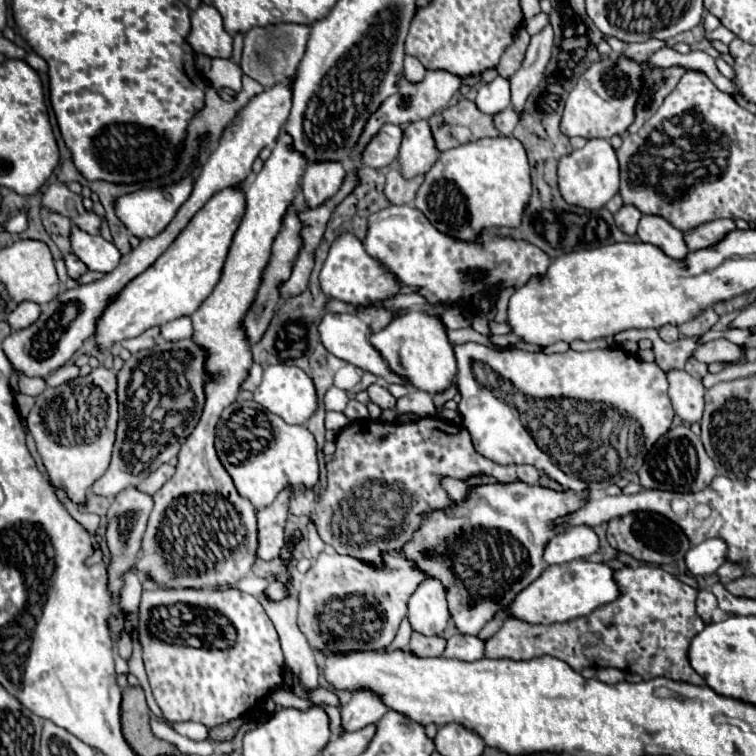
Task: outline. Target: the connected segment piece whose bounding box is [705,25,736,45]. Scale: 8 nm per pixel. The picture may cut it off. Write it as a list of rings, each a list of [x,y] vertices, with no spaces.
[[[721,25],[715,29],[715,31],[707,33],[705,38],[708,40],[719,40],[722,43],[729,45],[730,42],[736,38],[736,35]]]

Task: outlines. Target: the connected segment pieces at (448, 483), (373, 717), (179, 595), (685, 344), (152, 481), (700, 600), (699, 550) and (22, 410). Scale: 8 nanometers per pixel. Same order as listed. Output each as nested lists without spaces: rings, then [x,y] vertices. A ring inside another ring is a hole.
[[[444,477],[441,480],[441,484],[443,485],[443,489],[447,491],[449,497],[451,497],[452,501],[456,503],[463,501],[470,491],[469,484],[450,477]]]
[[[357,689],[357,693],[351,695],[351,701],[341,709],[347,731],[357,731],[377,723],[385,713],[387,709],[381,705],[381,697],[377,697],[377,693],[369,693],[369,689]]]
[[[155,589],[143,591],[139,605],[139,635],[151,693],[169,721],[195,721],[217,727],[243,715],[273,687],[283,683],[283,653],[277,631],[263,605],[239,589]]]
[[[643,329],[643,331],[631,331],[631,337],[635,335],[635,339],[639,337],[647,337],[653,341],[653,351],[655,351],[655,361],[663,371],[669,369],[683,369],[685,361],[689,357],[693,357],[695,349],[701,345],[699,343],[699,335],[697,337],[687,337],[687,339],[679,339],[675,343],[665,343],[655,329]]]
[[[161,465],[157,471],[153,471],[145,481],[141,481],[137,485],[137,489],[141,489],[141,493],[149,493],[153,495],[157,489],[161,489],[171,477],[173,477],[175,469],[171,465]]]
[[[701,589],[699,595],[697,595],[697,613],[699,613],[699,617],[705,623],[711,623],[711,615],[713,615],[715,609],[717,609],[717,597],[711,591]]]
[[[707,539],[687,551],[685,563],[691,575],[709,575],[725,563],[725,553],[727,547],[721,539]]]
[[[17,393],[15,395],[15,403],[17,406],[17,411],[21,417],[27,417],[27,413],[31,411],[31,407],[33,407],[33,397],[29,397],[29,395],[23,395],[23,393]]]

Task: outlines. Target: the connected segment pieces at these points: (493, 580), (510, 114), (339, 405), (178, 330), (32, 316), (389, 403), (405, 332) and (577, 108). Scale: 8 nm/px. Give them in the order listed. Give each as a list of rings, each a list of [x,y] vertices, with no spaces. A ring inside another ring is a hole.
[[[497,483],[497,485],[477,485],[465,503],[453,505],[445,511],[433,511],[425,517],[423,527],[415,533],[413,541],[405,545],[405,557],[413,559],[427,575],[437,577],[447,587],[449,613],[461,633],[477,635],[481,627],[501,613],[513,597],[535,581],[543,571],[543,549],[547,541],[563,531],[563,527],[551,527],[555,517],[579,509],[587,501],[589,493],[565,491],[557,493],[545,487],[529,487],[525,483]]]
[[[511,107],[495,115],[495,127],[499,129],[501,135],[513,135],[513,129],[517,123],[519,123],[519,115]]]
[[[329,387],[323,401],[325,401],[327,411],[343,411],[347,401],[349,401],[349,395],[339,387]]]
[[[179,317],[175,321],[161,325],[161,337],[165,341],[181,341],[181,339],[189,339],[191,335],[193,335],[193,327],[189,317]]]
[[[23,301],[21,305],[17,305],[15,311],[9,313],[7,317],[7,323],[13,327],[13,329],[23,329],[23,327],[29,327],[31,323],[37,321],[41,313],[41,307],[33,301]]]
[[[377,383],[369,385],[367,393],[369,393],[371,401],[375,401],[381,409],[391,409],[391,407],[395,407],[395,403],[397,403],[395,397],[393,397],[385,387],[381,387],[381,385],[377,385]]]
[[[401,309],[401,317],[393,317],[389,325],[369,335],[371,345],[383,355],[391,371],[407,377],[409,385],[427,393],[445,391],[457,377],[453,345],[447,337],[447,327],[439,315],[429,315],[421,309]]]
[[[625,55],[601,57],[579,77],[577,85],[567,97],[565,113],[561,119],[561,131],[567,137],[581,135],[585,139],[611,139],[613,135],[625,135],[629,125],[635,121],[633,109],[637,97],[641,95],[641,85],[645,83],[643,75],[651,69],[647,61],[639,63]]]

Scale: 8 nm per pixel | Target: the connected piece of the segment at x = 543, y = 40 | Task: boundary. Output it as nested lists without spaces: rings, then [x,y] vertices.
[[[545,25],[537,35],[531,37],[525,59],[517,69],[517,73],[511,77],[511,103],[517,113],[523,109],[523,103],[529,97],[529,93],[539,85],[543,71],[549,63],[551,49],[553,49],[553,29],[551,25]]]

